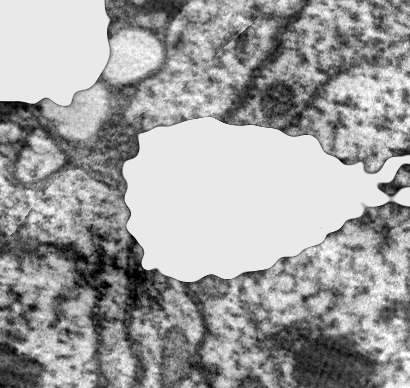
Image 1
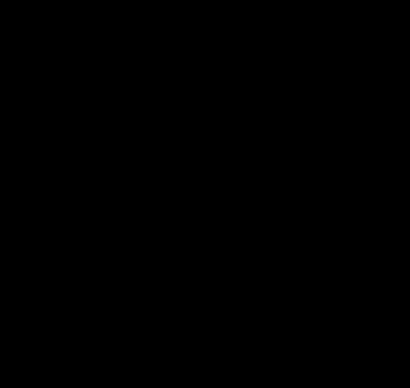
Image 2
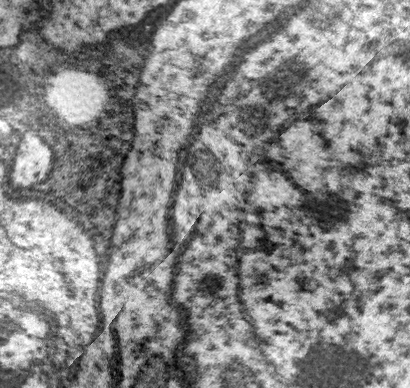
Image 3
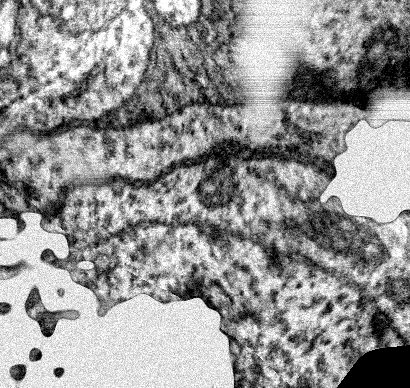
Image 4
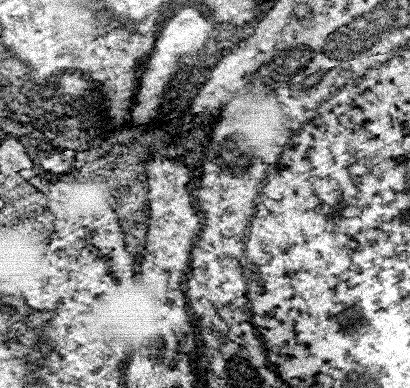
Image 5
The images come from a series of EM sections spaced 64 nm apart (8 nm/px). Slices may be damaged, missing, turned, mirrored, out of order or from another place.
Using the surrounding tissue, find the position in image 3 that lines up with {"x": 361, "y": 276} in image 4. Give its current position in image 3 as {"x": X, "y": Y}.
{"x": 335, "y": 82}

